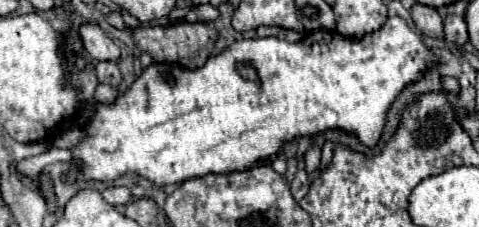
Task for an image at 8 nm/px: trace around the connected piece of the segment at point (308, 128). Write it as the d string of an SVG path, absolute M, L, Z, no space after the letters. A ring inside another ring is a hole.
M388 17L386 25L380 29L380 31L374 31L374 33L368 33L364 35L362 39L350 39L350 37L342 37L338 35L336 31L316 31L316 33L308 33L302 41L298 43L288 43L284 39L278 39L278 37L266 37L266 39L242 39L242 41L236 41L232 47L224 49L220 55L212 57L206 61L204 67L200 69L182 69L182 67L176 67L172 69L172 81L170 83L162 73L166 69L166 65L150 65L136 81L134 85L128 89L126 95L120 95L116 99L114 105L98 105L96 107L96 113L94 117L86 123L86 131L88 135L74 147L74 159L76 163L80 165L80 173L70 173L68 175L68 181L74 181L74 179L94 179L94 181L114 181L118 175L124 175L124 173L138 173L150 181L154 181L156 185L172 185L172 183L178 183L178 181L186 181L186 179L192 179L192 177L202 177L202 175L208 175L208 173L230 173L230 171L244 171L248 169L250 165L256 165L260 161L264 161L266 157L278 153L284 145L284 141L288 139L294 139L294 137L300 137L300 135L316 135L318 131L326 131L326 129L332 129L332 127L340 127L340 129L346 129L354 135L358 135L358 139L362 143L366 143L368 147L374 147L376 141L380 139L380 133L382 133L382 127L384 127L384 121L386 121L386 111L390 107L390 103L396 99L396 95L412 81L420 79L422 75L422 69L436 61L436 57L428 51L428 47L424 45L424 41L420 39L420 35L416 35L404 19L400 17ZM248 61L250 65L254 65L258 69L258 75L260 75L260 85L252 83L252 81L246 81L240 77L238 69L240 65Z

